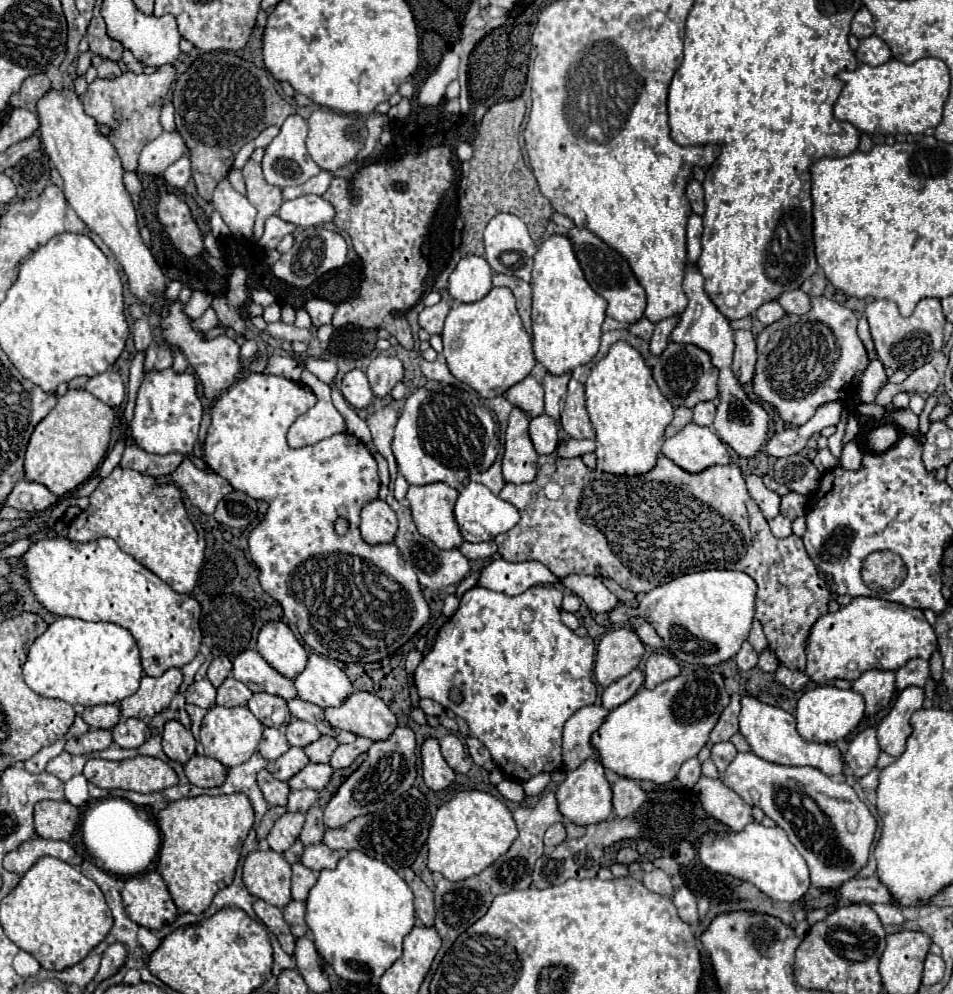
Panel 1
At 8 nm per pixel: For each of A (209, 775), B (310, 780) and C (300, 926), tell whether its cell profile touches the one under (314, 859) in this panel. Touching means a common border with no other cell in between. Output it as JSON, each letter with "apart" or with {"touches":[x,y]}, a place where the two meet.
{"A":"apart","B":"apart","C":"apart"}

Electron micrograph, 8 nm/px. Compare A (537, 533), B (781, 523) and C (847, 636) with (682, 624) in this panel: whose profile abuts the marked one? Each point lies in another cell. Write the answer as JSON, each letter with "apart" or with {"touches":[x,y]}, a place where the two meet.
{"A":{"touches":[712,569]},"B":"apart","C":"apart"}

